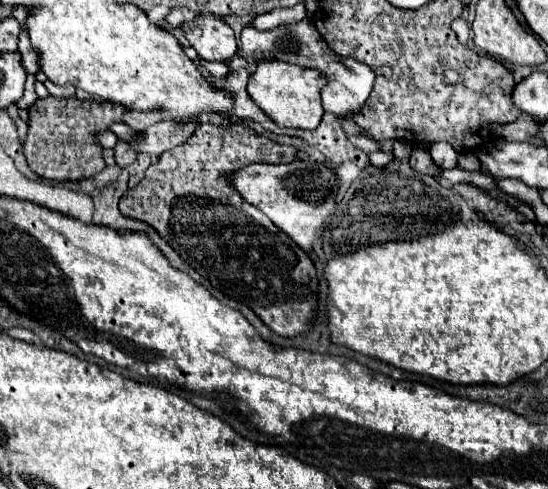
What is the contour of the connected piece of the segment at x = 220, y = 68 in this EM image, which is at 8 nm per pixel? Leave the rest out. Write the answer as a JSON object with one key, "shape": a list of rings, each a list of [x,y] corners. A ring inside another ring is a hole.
{"shape":[[[200,60],[200,65],[203,65],[213,77],[226,77],[229,72],[229,66],[224,63]]]}

